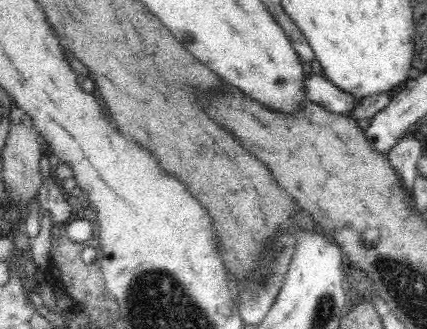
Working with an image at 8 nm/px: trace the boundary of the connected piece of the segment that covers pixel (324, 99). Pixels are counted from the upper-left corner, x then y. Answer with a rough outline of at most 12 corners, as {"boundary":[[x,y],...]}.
{"boundary":[[321,74],[304,77],[305,97],[349,115],[361,99]]}

